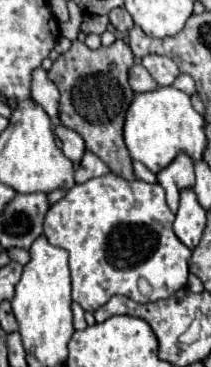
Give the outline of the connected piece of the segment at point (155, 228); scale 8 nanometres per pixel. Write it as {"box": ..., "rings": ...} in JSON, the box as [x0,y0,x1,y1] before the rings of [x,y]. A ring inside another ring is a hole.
{"box":[45,173,191,313],"rings":[[[107,173],[69,189],[61,201],[51,205],[45,217],[45,237],[51,245],[69,251],[73,301],[93,313],[113,295],[147,303],[167,299],[185,287],[191,249],[173,233],[173,219],[159,183],[127,181]]]}

